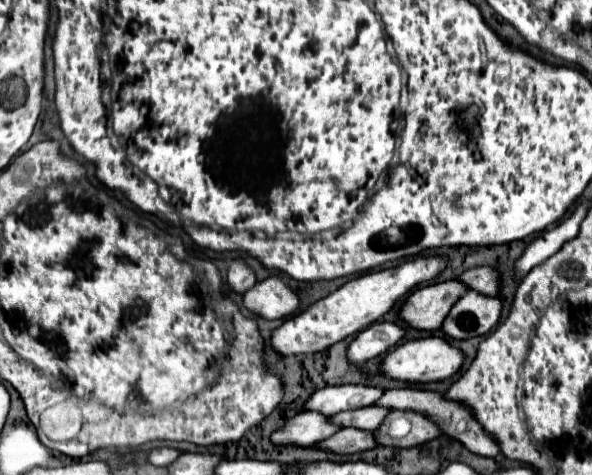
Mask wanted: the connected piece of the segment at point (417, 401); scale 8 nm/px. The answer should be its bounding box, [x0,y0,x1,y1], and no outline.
[376,388,500,456]

